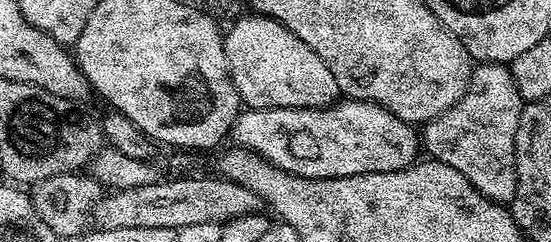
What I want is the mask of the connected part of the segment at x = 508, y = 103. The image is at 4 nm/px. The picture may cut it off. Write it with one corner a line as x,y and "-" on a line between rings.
498,62
479,63
462,100
431,122
423,123
423,149
428,149
429,159
458,168
491,202
511,203
516,191
516,133
521,105
509,67

